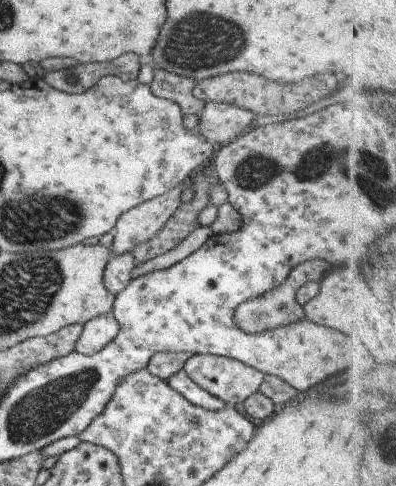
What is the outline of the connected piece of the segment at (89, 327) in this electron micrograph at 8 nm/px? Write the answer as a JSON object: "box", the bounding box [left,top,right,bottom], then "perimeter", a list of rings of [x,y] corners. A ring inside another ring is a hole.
{"box":[74,313,118,356],"perimeter":[[[110,313],[91,318],[83,324],[74,351],[86,356],[93,355],[116,336],[118,329],[118,323]]]}

